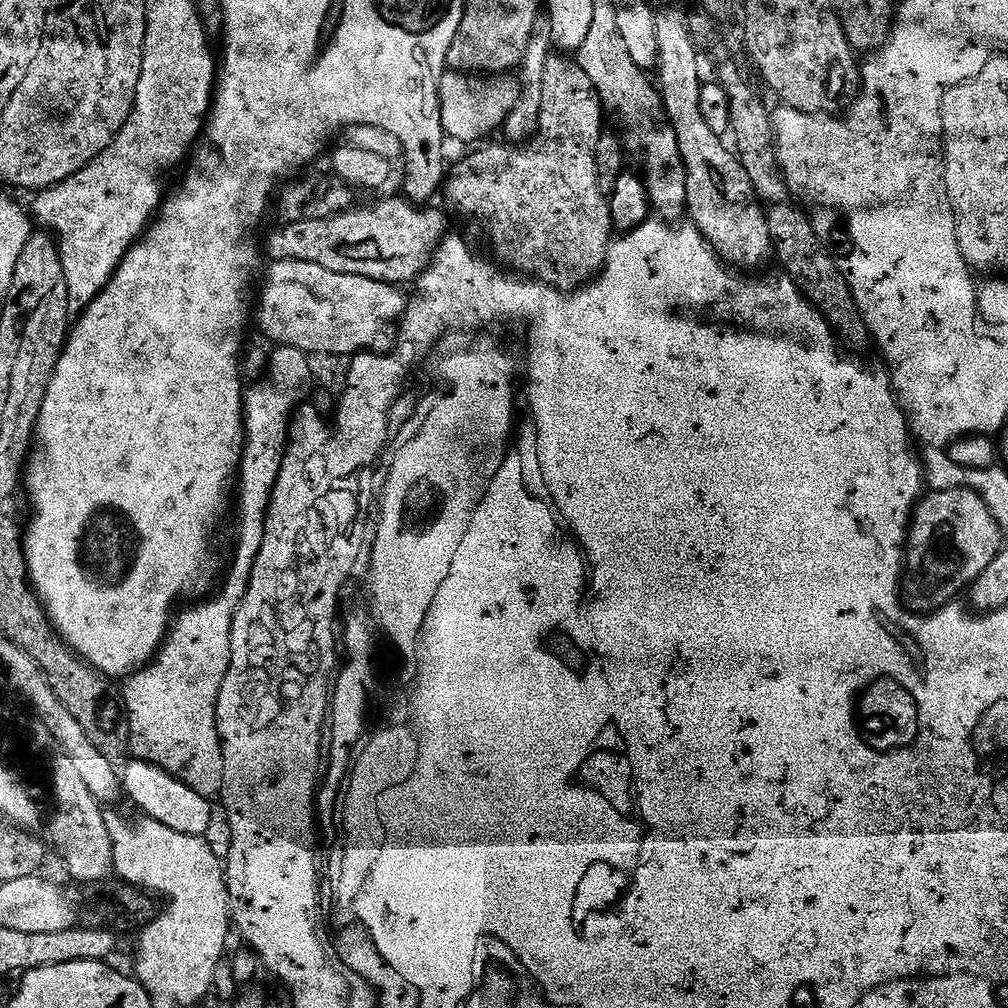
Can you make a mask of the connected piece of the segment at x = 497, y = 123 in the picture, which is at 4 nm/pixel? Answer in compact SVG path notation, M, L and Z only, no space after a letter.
M447 71L440 83L440 105L445 135L460 142L479 143L490 132L501 129L518 102L520 81L512 74L469 74Z

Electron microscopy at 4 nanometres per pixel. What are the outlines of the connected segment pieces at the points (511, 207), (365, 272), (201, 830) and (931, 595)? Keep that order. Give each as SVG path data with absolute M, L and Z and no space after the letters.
M552 54L546 62L546 70L543 71L541 118L538 120L536 136L528 143L519 146L513 146L507 142L499 142L500 144L492 144L489 148L482 148L484 146L477 147L477 152L470 153L453 172L451 169L447 173L446 193L448 192L449 202L466 219L473 220L476 224L484 224L485 230L488 231L488 240L492 243L493 250L496 251L497 258L495 257L495 259L505 269L511 270L516 274L523 274L525 277L533 280L541 280L543 284L548 284L559 292L567 292L569 294L575 292L578 288L591 284L593 280L599 277L608 257L608 249L614 239L609 197L606 195L605 189L600 186L598 162L596 161L598 142L602 135L600 127L604 124L604 116L606 117L606 109L600 103L600 96L594 90L594 82L590 82L590 78L586 75L586 70L582 70L580 63L567 55Z
M399 198L400 200L380 200L377 204L368 204L365 208L354 206L348 212L338 214L329 220L315 220L314 222L294 222L293 224L284 222L281 223L281 228L276 228L268 236L268 252L266 248L266 256L269 261L275 262L277 260L297 260L298 262L314 262L314 266L326 266L326 270L334 270L338 274L358 274L362 278L374 278L378 282L386 282L387 284L395 286L403 286L402 284L411 285L417 281L424 271L432 263L432 257L436 255L436 250L440 246L441 240L444 239L446 233L449 231L448 220L439 212L438 209L432 208L436 206L417 207L411 200L407 198Z
M133 759L131 763L125 763L125 768L122 768L122 792L144 811L141 813L147 819L162 822L162 826L170 826L170 830L178 830L178 834L202 837L209 835L213 804L209 797L190 790L190 786L150 762Z
M971 488L929 491L912 510L912 519L908 525L908 539L904 554L906 571L902 576L902 599L913 612L927 614L937 612L957 599L959 592L967 593L973 582L994 562L1000 553L1002 529L986 506L983 495L973 492Z

